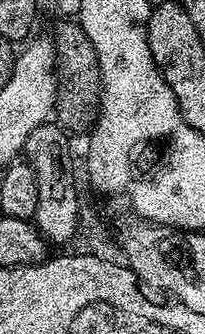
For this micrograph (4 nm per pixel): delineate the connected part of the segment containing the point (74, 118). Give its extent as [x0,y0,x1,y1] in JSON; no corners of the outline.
[53,21,103,132]

